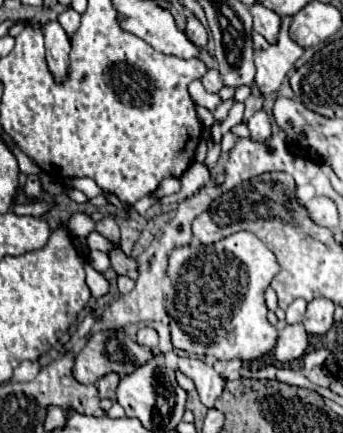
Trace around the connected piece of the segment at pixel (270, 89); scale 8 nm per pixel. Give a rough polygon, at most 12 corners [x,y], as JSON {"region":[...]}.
{"region":[[282,19],[280,41],[254,53],[254,83],[262,95],[278,91],[304,49],[288,37]]}

